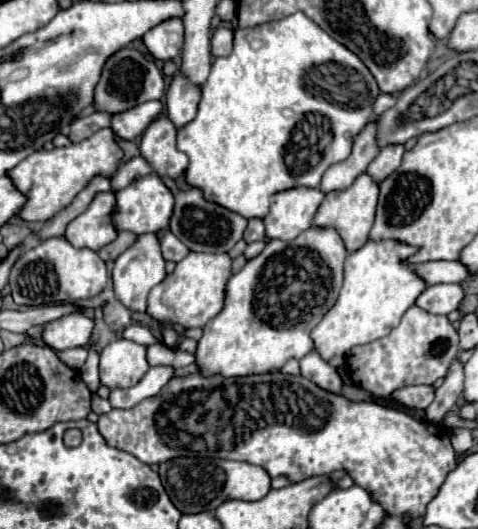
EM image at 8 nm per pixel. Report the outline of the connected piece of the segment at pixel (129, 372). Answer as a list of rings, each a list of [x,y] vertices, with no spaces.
[[[117,339],[101,351],[99,361],[99,379],[101,385],[115,387],[133,387],[149,371],[147,347],[135,341]]]

